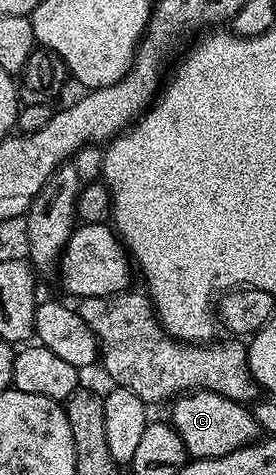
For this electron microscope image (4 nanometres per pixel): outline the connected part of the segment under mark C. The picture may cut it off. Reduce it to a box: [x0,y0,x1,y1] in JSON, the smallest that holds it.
[169,389,260,458]

